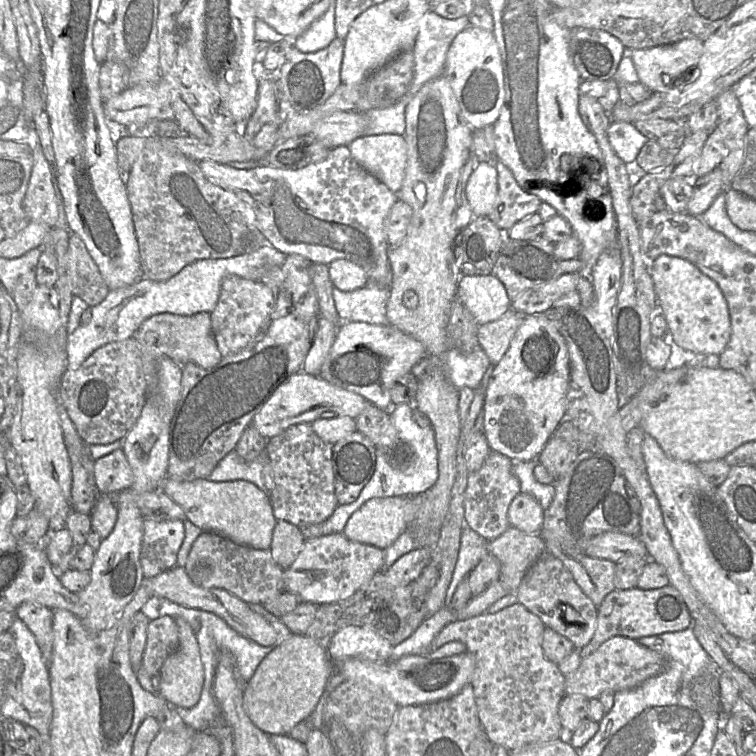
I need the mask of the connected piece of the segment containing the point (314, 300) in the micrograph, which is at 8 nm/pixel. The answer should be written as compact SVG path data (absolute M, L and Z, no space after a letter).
M300 255L287 256L282 266L284 282L276 294L275 310L248 346L233 355L222 357L211 369L204 369L194 362L182 365L182 395L171 422L168 477L183 481L207 479L217 464L235 450L245 429L277 387L301 370L320 316L319 302L310 276L311 264L309 259Z

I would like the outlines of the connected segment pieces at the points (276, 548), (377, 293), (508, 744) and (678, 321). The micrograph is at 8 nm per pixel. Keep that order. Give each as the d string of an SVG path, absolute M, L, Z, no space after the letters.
M277 520L270 546L272 558L280 567L287 569L298 557L305 543L306 539L298 526Z
M376 281L366 286L344 292L333 287L333 300L341 320L366 322L374 325L389 325L386 306L390 288Z
M516 602L495 613L484 612L447 625L436 635L431 645L430 650L434 652L451 641L465 644L466 652L475 660L470 685L474 691L482 728L494 745L503 746L510 752L534 743L548 742L566 736L558 714L559 703L565 696L565 678L558 664L550 661L544 654L544 628L545 625L537 615Z
M661 255L650 262L659 310L668 325L669 340L674 348L696 355L720 355L731 335L727 301L719 286L691 262L670 255Z

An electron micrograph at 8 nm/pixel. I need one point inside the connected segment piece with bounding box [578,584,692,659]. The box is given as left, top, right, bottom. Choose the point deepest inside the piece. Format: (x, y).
(634, 613)

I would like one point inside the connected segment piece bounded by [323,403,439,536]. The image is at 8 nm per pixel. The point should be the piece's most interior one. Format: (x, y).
(386, 481)

